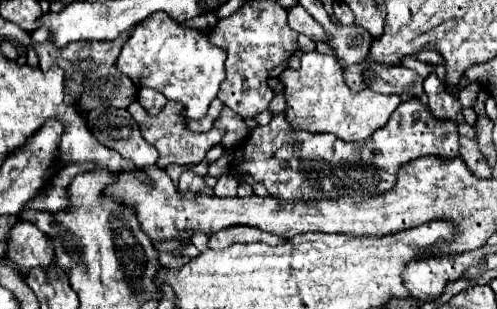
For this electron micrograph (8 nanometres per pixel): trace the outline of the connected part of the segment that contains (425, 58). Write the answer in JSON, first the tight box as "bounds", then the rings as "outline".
{"bounds":[412,48,444,66],"outline":[[[422,48],[420,52],[414,52],[412,56],[418,58],[420,62],[426,62],[426,64],[438,64],[438,66],[444,66],[444,58],[442,58],[434,48]]]}

